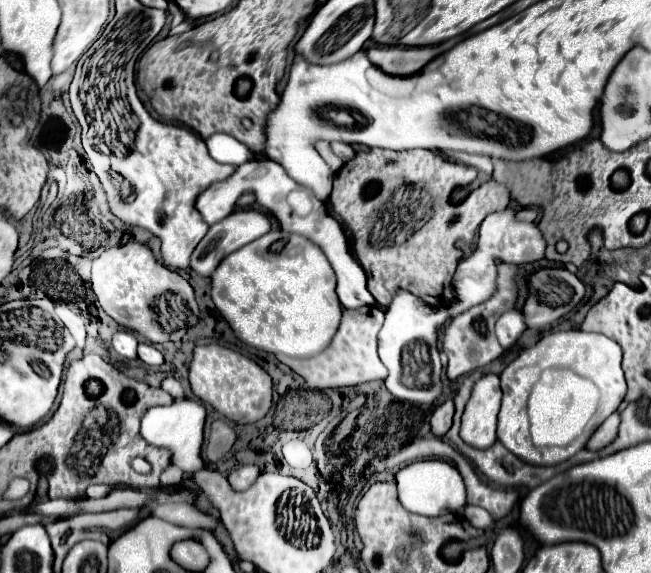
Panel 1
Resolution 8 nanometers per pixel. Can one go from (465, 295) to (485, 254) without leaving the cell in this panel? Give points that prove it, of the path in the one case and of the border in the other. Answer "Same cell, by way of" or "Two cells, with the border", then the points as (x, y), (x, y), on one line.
Same cell, by way of (478, 275)

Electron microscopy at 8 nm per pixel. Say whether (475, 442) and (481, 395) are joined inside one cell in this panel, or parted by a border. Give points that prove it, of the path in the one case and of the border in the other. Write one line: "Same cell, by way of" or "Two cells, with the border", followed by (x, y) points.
Same cell, by way of (476, 442)

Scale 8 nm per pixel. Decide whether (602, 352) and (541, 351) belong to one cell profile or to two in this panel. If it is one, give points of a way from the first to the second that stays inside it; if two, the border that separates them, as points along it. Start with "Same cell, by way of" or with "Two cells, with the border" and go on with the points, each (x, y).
Same cell, by way of (573, 339)

